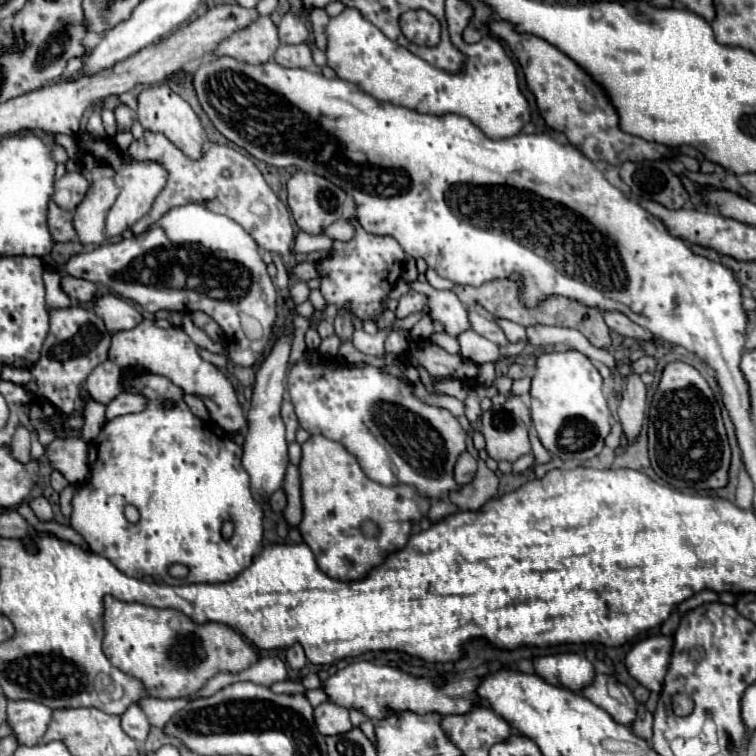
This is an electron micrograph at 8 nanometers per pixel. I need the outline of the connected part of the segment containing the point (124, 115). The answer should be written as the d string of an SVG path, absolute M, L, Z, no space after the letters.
M126 104L118 106L114 112L116 112L116 120L118 120L118 130L122 130L122 128L130 128L132 122L136 120L136 112L134 112L132 108L128 108Z

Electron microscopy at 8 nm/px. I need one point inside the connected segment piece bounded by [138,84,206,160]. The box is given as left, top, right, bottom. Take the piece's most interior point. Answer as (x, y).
(159, 109)

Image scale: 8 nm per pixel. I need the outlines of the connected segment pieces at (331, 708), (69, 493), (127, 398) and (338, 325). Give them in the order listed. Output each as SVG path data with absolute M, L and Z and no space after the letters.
M324 702L324 704L316 706L314 708L314 718L316 718L318 730L324 736L344 734L344 732L350 732L354 728L354 724L350 722L348 710L344 706L334 704L334 702Z
M66 486L62 492L60 492L60 508L62 508L62 514L64 516L70 516L72 512L72 506L70 506L70 500L76 492L76 486Z
M120 392L120 394L106 406L106 418L112 420L112 418L116 418L116 416L142 412L144 406L146 406L146 400L142 400L142 396L134 396L134 394L130 394L130 392Z
M340 308L338 310L338 316L336 316L336 320L334 320L334 328L336 328L336 334L342 338L342 340L346 340L346 338L352 338L352 334L354 334L354 314L352 314L352 310L348 310L348 308Z

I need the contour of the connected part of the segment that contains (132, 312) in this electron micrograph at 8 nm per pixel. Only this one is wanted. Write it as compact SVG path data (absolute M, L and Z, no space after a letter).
M104 294L94 300L94 312L104 320L110 334L132 328L132 318L142 318L142 314L124 298L116 294Z

